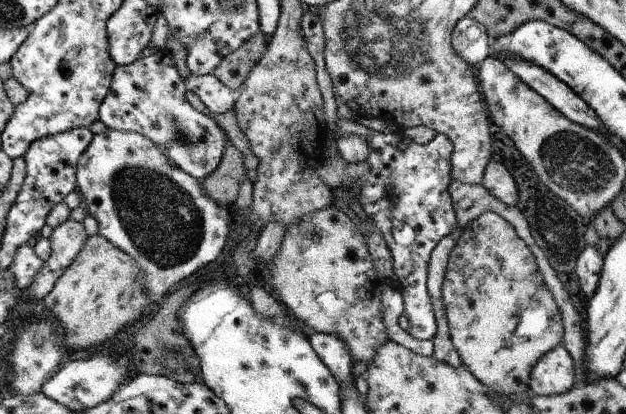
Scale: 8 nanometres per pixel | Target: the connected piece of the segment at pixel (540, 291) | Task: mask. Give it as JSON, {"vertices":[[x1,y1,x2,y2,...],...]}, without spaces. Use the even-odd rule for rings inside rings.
{"vertices":[[486,211,462,227,441,287,450,337,462,365,490,392,502,398,528,392,532,368,547,351,563,343,562,316,540,273,536,254,502,215]]}

